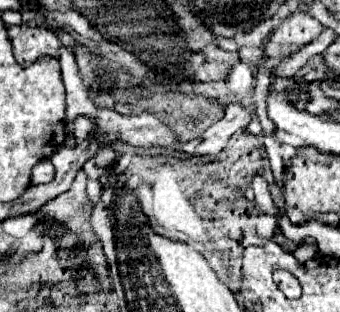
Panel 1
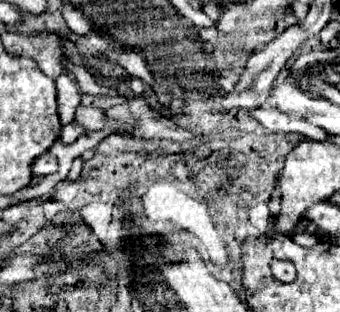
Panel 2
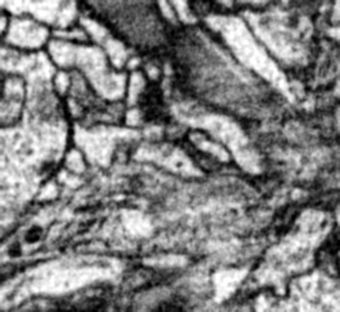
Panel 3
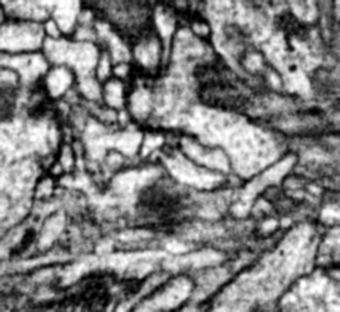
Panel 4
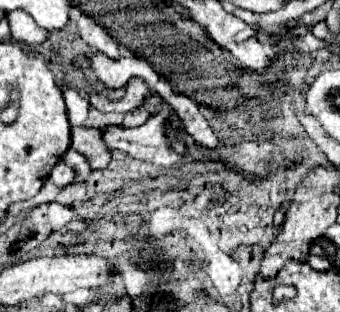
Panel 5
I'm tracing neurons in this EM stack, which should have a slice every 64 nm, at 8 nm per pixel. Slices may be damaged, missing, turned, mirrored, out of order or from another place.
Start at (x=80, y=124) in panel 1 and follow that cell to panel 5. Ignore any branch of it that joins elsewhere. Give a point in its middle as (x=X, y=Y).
(x=149, y=143)

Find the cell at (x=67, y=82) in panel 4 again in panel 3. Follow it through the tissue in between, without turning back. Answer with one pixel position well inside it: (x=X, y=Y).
(x=62, y=82)

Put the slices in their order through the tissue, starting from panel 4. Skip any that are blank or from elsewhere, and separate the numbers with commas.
4, 3, 5, 2, 1

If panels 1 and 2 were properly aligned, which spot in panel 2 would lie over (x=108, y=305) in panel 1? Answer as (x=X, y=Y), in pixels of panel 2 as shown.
(x=105, y=294)

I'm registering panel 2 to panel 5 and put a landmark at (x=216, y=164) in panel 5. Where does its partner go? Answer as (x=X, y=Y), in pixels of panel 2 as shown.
(x=209, y=149)

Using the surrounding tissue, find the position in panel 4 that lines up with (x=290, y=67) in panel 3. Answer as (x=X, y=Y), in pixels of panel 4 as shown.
(x=284, y=67)

